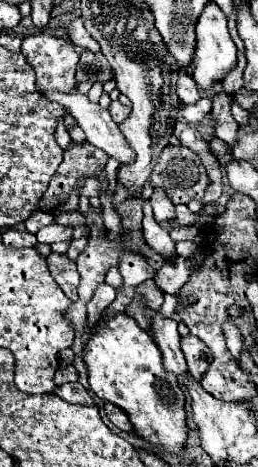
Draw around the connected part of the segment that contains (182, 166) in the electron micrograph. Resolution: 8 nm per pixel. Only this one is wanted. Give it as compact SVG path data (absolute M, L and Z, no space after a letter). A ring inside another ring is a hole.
M167 145L151 173L151 185L163 189L173 203L201 199L209 179L197 153L183 145Z

